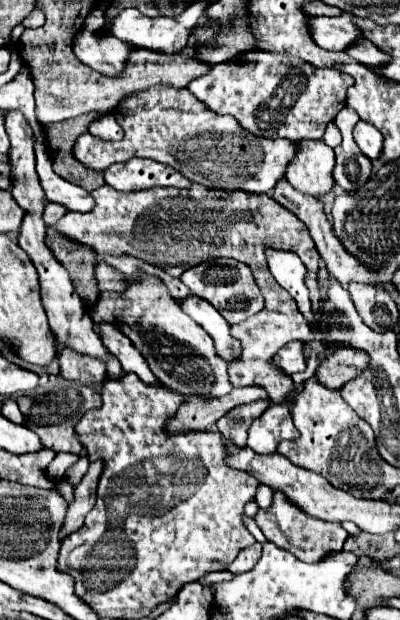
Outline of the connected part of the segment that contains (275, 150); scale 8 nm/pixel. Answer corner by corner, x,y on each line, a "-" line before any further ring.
152,87
140,95
130,95
116,107
116,121
124,129
120,143
104,143
102,139
82,133
76,139
74,155
84,165
106,171
112,163
128,161
132,157
148,157
158,163
176,167
194,183
226,189
268,193
286,175
286,167
298,153
298,145
288,139
258,139
248,135
230,115
216,115
208,111
188,89

